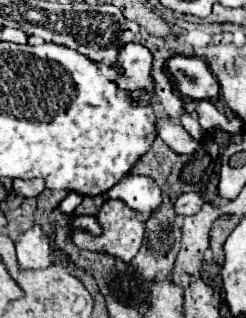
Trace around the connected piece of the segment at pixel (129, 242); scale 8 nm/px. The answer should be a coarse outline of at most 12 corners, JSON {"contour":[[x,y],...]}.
{"contour":[[122,200],[96,216],[104,234],[76,232],[82,250],[130,262],[142,246],[146,216]]}

